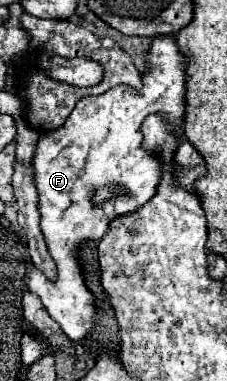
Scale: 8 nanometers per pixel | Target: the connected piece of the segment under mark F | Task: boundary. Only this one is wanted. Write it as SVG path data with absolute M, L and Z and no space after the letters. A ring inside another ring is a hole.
M173 36L153 38L147 60L149 60L151 72L143 74L143 88L139 88L139 90L113 88L99 96L81 98L61 128L57 128L55 132L41 134L37 150L35 150L33 170L35 170L35 188L39 194L41 230L43 230L49 254L55 260L57 278L49 280L41 268L31 266L29 278L27 278L27 288L31 294L37 294L41 298L41 302L47 308L47 312L51 314L51 318L55 322L59 322L63 332L73 342L81 342L89 332L93 332L95 320L97 320L95 296L87 288L83 268L79 264L79 246L87 240L99 240L115 216L129 214L153 198L155 188L159 184L161 168L157 166L159 162L155 160L155 156L141 146L141 142L143 142L141 122L145 120L145 116L149 116L151 112L163 114L165 118L169 118L169 122L175 126L175 130L179 134L179 122L185 112L185 64L187 62L185 62L185 56L179 54L175 38ZM107 186L121 186L123 192L103 200L101 204L95 204L93 198L95 198L97 190L107 188Z

